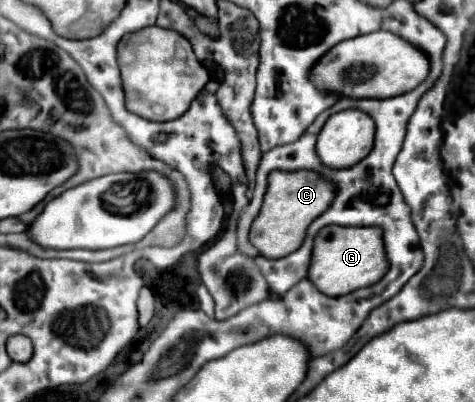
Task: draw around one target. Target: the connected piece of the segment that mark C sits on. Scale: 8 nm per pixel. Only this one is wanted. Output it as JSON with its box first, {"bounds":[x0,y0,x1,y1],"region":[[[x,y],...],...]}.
{"bounds":[249,170,335,258],"region":[[[297,170],[297,172],[271,172],[267,182],[267,192],[261,204],[259,214],[255,216],[249,232],[249,242],[265,258],[283,258],[295,252],[305,236],[307,226],[325,212],[335,196],[335,186],[315,172]]]}

